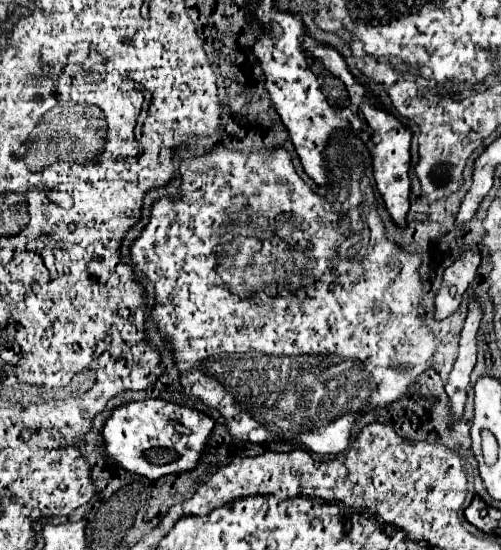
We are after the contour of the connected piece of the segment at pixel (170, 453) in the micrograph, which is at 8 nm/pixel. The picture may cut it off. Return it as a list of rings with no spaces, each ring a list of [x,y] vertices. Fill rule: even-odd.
[[[144,400],[144,402],[130,402],[128,406],[120,406],[114,410],[114,414],[106,420],[102,430],[102,440],[106,446],[106,458],[110,462],[118,462],[124,470],[136,472],[140,476],[146,476],[150,480],[158,480],[166,474],[178,474],[194,470],[204,456],[206,444],[210,440],[210,434],[214,430],[214,418],[210,418],[204,412],[198,412],[194,408],[184,408],[166,400]],[[184,428],[190,428],[190,434],[184,434]]]

